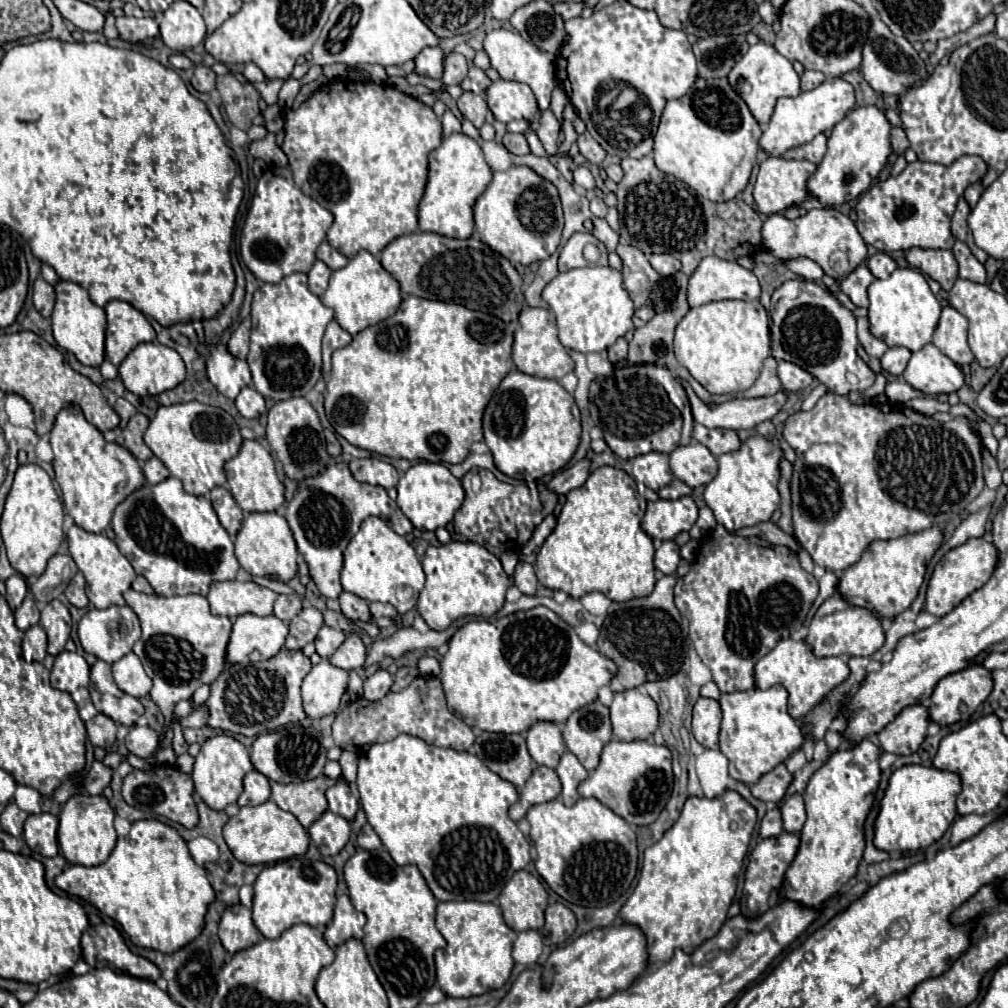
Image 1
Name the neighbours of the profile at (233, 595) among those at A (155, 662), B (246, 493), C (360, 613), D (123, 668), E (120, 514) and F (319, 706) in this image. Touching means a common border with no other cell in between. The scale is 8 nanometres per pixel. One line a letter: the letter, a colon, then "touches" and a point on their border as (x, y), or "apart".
A: touches (216, 614)
B: apart
C: apart
D: apart
E: touches (219, 580)
F: apart

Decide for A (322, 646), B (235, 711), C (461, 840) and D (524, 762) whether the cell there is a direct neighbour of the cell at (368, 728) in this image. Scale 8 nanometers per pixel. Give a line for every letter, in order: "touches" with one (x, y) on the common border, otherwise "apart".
A: apart
B: apart
C: touches (418, 738)
D: touches (474, 740)

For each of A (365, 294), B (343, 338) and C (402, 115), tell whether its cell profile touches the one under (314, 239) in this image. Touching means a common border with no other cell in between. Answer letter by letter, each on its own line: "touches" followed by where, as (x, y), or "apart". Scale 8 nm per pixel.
A: apart
B: apart
C: touches (314, 200)

